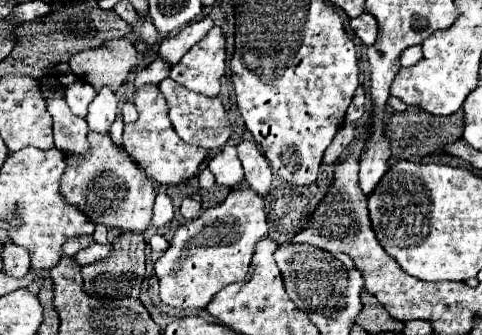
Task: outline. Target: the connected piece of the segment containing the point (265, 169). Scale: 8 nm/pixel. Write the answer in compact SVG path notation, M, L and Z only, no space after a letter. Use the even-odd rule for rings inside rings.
M240 141L238 157L242 161L244 175L246 175L250 189L256 191L260 197L266 197L272 185L272 169L268 161L264 159L260 147L254 141Z

